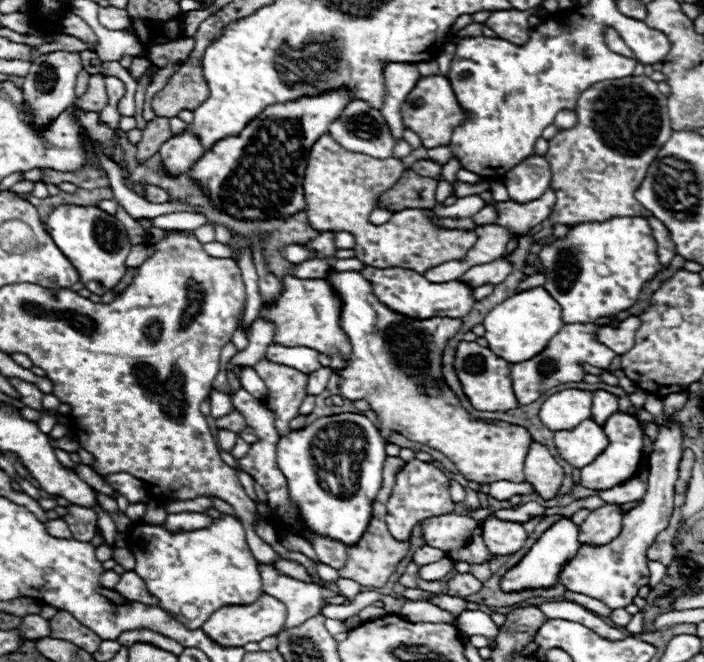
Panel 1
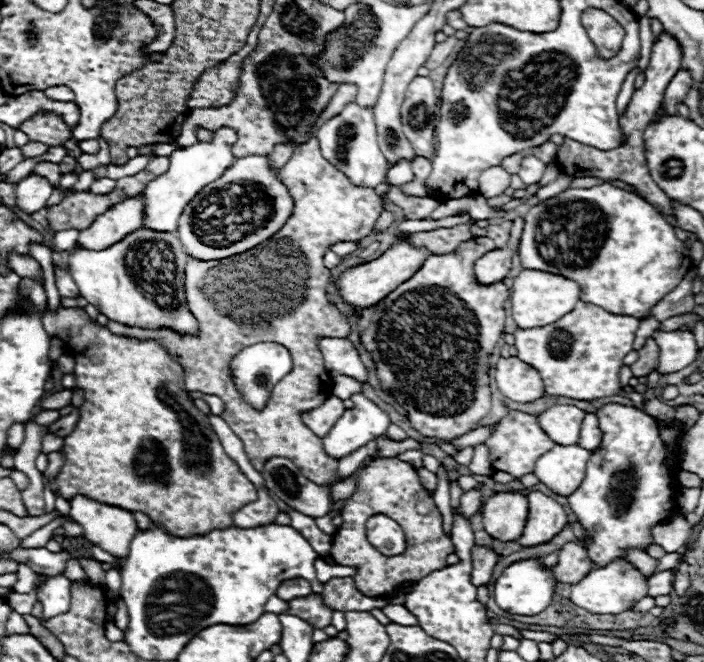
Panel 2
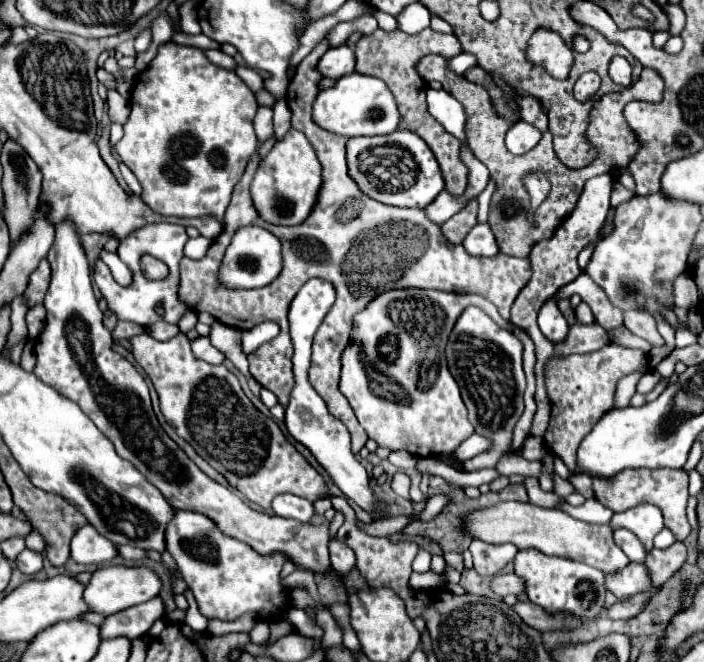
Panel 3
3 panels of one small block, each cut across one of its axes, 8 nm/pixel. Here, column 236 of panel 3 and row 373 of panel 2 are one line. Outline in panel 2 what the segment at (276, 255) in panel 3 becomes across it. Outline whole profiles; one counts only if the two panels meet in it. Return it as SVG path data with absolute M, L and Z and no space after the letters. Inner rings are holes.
M260 342L260 344L248 346L242 352L238 352L234 356L234 360L230 362L230 370L232 370L234 386L236 386L236 390L240 390L240 396L244 398L244 402L262 410L266 406L266 402L270 400L272 388L280 382L280 378L284 378L292 370L292 356L280 344Z

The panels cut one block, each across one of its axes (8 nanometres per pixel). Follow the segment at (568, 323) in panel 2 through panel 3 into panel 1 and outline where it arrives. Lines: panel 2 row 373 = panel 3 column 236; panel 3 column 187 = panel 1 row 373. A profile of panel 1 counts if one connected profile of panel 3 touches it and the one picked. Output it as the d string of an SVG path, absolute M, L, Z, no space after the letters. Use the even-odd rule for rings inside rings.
M564 324L562 330L552 338L548 348L534 356L532 360L510 364L510 378L514 386L514 394L520 406L528 406L536 402L546 390L554 388L556 384L564 382L580 382L582 380L582 366L580 362L588 362L596 368L608 368L610 362L616 358L616 352L606 348L596 340L596 328L594 324Z

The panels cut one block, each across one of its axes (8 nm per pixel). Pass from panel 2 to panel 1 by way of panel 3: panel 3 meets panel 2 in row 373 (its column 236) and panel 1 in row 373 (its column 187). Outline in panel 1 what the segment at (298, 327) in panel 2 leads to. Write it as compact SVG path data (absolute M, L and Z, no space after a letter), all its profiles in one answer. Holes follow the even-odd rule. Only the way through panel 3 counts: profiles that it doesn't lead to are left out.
M268 360L258 362L254 370L266 382L266 388L270 392L266 406L274 412L274 424L276 424L278 434L282 436L282 434L292 432L288 428L288 422L298 416L298 408L306 396L308 376L294 368L272 364Z

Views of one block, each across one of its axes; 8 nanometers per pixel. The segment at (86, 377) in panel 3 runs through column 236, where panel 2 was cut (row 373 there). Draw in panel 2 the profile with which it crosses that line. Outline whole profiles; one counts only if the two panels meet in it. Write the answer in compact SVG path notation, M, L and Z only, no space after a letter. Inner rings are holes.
M500 358L494 380L498 390L514 402L534 402L544 396L544 380L538 370L518 358Z

